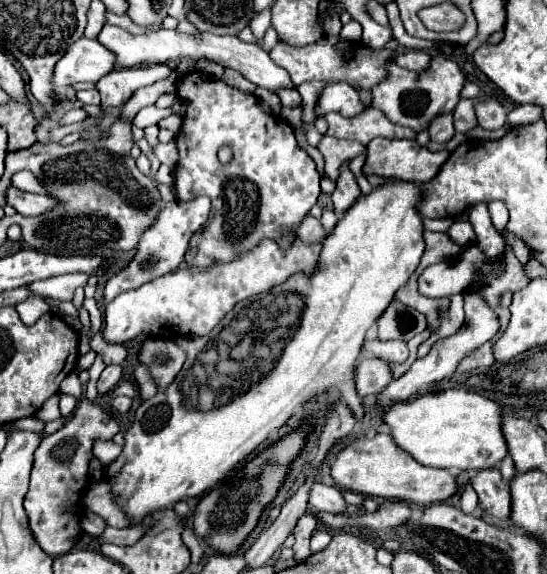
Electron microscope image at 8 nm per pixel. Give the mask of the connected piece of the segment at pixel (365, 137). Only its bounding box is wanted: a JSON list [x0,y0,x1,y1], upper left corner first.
[325,109,415,143]

